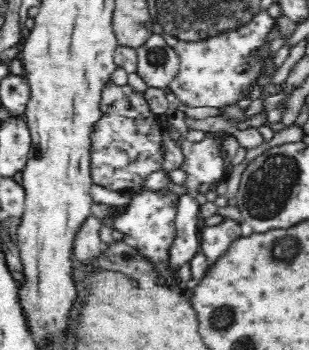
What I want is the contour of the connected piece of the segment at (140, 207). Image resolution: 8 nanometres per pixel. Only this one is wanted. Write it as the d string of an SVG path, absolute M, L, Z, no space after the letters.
M172 188L144 189L133 195L129 204L113 219L112 227L121 231L125 236L137 239L137 247L141 253L160 259L158 273L166 270L164 261L168 255L168 247L175 235L175 217L177 216L177 205L181 199Z

